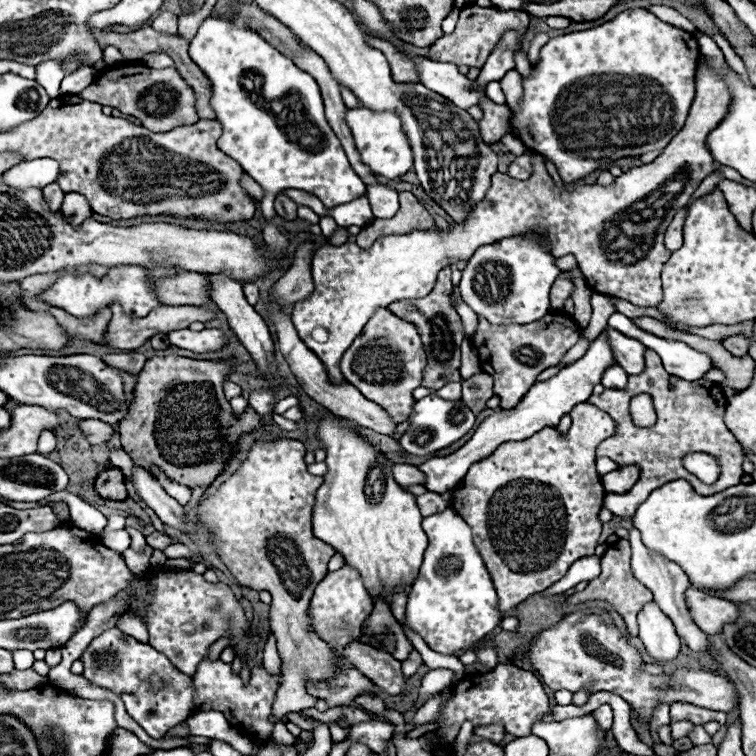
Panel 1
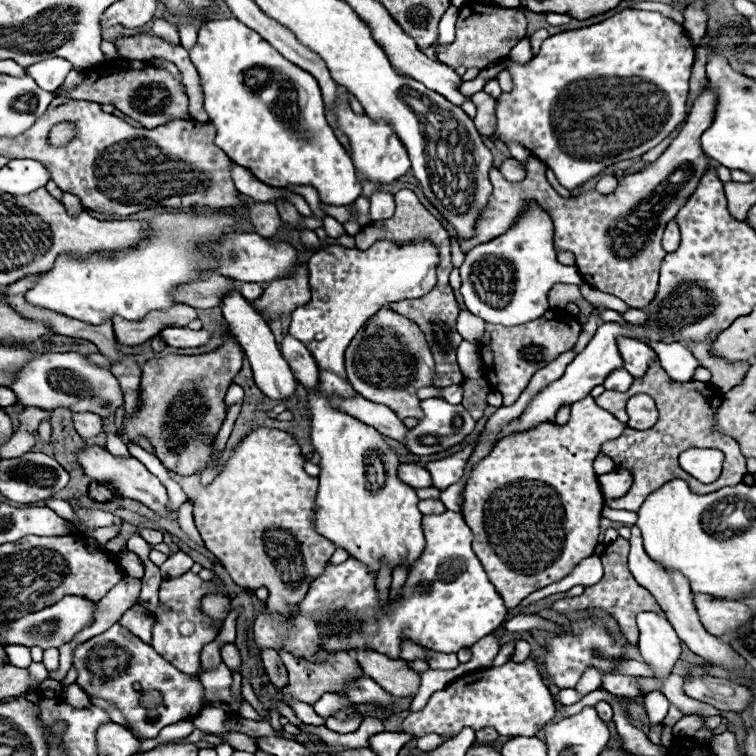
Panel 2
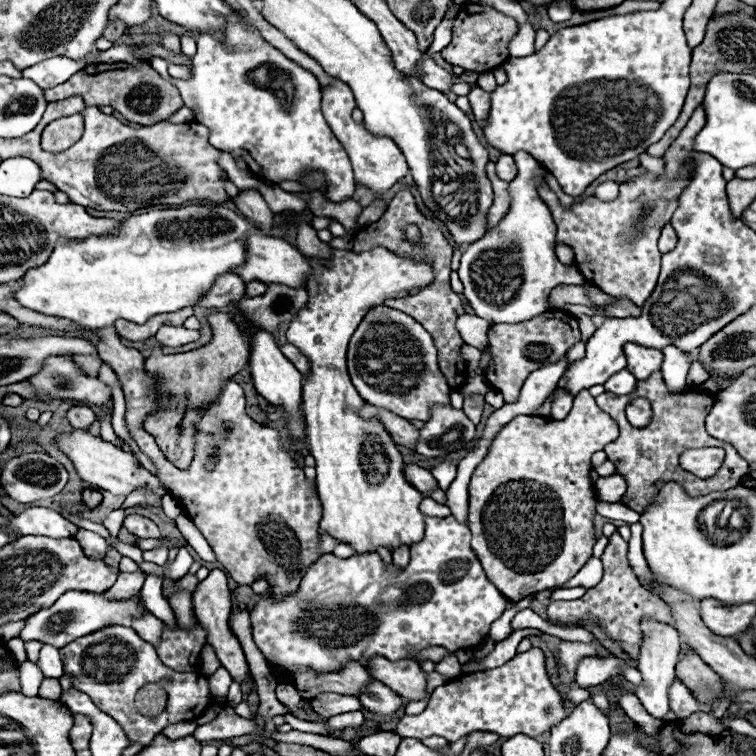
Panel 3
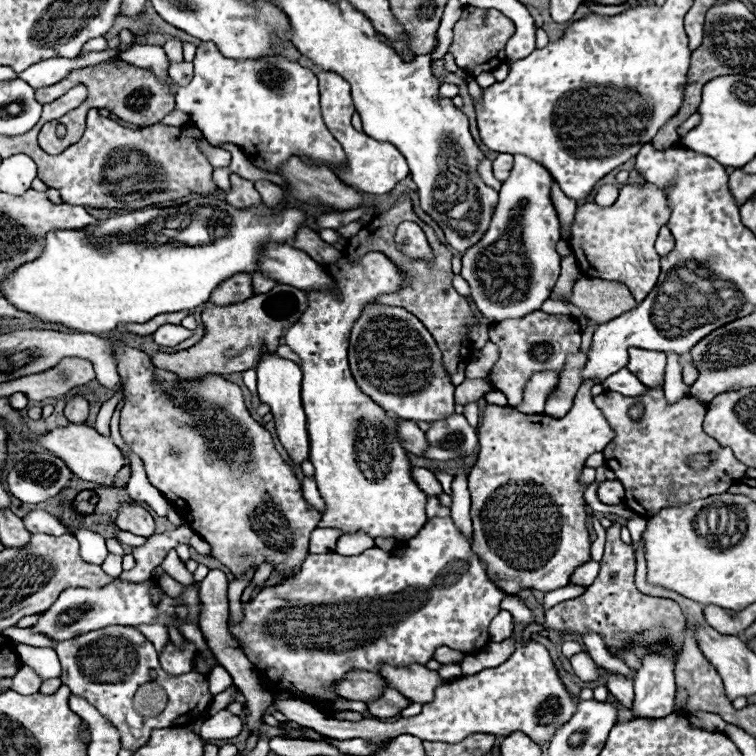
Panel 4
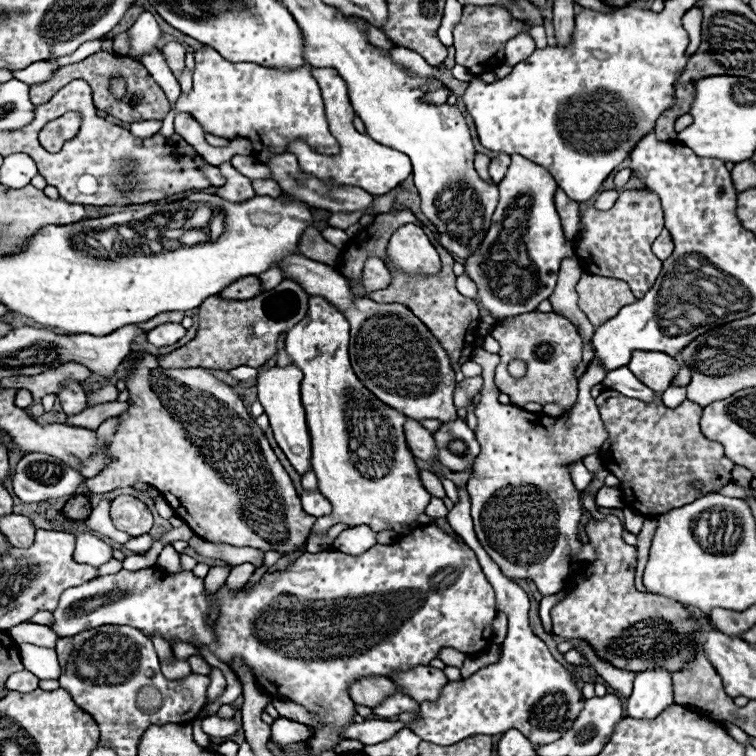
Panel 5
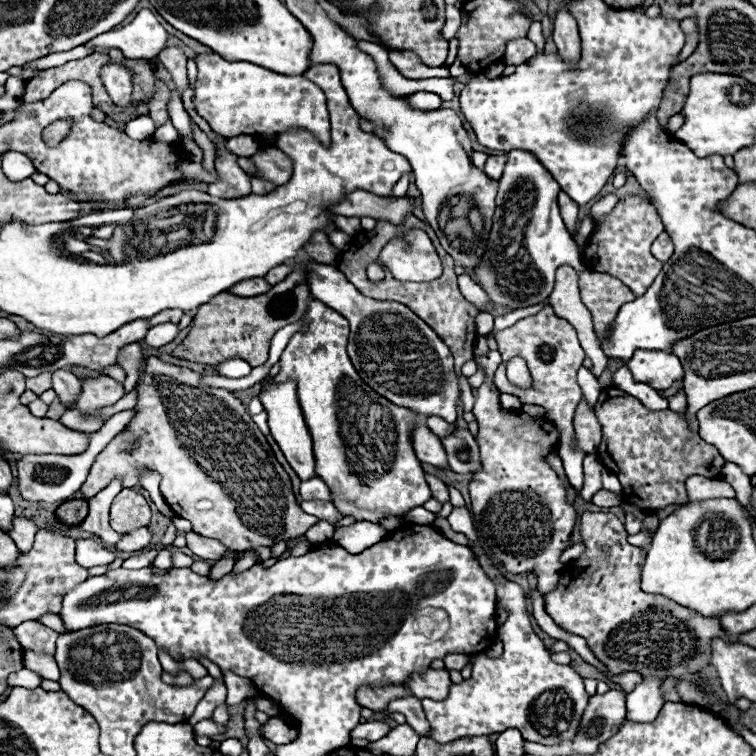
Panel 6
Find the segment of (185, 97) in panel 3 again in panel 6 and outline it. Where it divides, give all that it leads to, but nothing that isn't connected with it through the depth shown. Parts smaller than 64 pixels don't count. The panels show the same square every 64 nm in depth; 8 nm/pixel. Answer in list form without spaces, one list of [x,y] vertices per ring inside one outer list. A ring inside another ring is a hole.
[[[200,54],[198,60],[198,80],[196,80],[196,112],[202,116],[214,132],[220,132],[226,138],[250,134],[250,136],[266,136],[270,134],[270,140],[266,140],[266,148],[274,146],[278,132],[284,132],[286,128],[306,128],[316,134],[318,140],[324,144],[330,142],[330,122],[326,112],[326,98],[324,92],[310,80],[304,80],[304,76],[286,76],[272,72],[268,68],[262,68],[252,62],[228,62],[220,58],[218,54]]]

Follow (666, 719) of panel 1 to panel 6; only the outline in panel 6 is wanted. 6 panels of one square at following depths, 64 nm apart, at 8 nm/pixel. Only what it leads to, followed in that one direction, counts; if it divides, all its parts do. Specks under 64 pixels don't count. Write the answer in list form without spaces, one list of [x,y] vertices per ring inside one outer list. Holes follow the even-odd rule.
[[[644,678],[642,684],[638,684],[628,696],[626,696],[626,706],[628,706],[628,716],[626,720],[636,722],[636,724],[648,724],[654,722],[662,704],[666,702],[660,692],[662,680],[654,678]]]

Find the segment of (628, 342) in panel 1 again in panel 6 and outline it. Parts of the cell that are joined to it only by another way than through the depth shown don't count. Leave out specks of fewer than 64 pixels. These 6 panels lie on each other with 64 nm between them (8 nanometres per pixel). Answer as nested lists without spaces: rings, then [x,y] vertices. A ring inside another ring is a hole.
[[[636,350],[630,358],[632,378],[638,382],[646,382],[652,388],[670,388],[674,382],[682,382],[682,364],[680,360],[664,350]]]

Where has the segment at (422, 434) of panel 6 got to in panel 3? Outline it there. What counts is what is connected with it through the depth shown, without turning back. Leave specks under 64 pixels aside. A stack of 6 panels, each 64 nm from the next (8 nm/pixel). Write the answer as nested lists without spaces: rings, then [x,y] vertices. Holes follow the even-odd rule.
[[[366,404],[366,408],[362,408],[362,416],[378,416],[382,420],[382,424],[386,424],[386,430],[390,430],[392,438],[396,444],[414,450],[418,444],[418,428],[412,426],[408,420],[392,414],[390,410],[384,408],[376,408]]]

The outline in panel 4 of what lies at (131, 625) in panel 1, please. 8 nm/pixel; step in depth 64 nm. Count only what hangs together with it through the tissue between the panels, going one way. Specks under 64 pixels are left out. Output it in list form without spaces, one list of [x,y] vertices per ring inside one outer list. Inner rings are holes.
[[[161,624],[142,626],[142,628],[138,628],[138,630],[152,642],[158,652],[164,650],[164,646],[166,646],[166,642],[168,642],[168,631]]]

